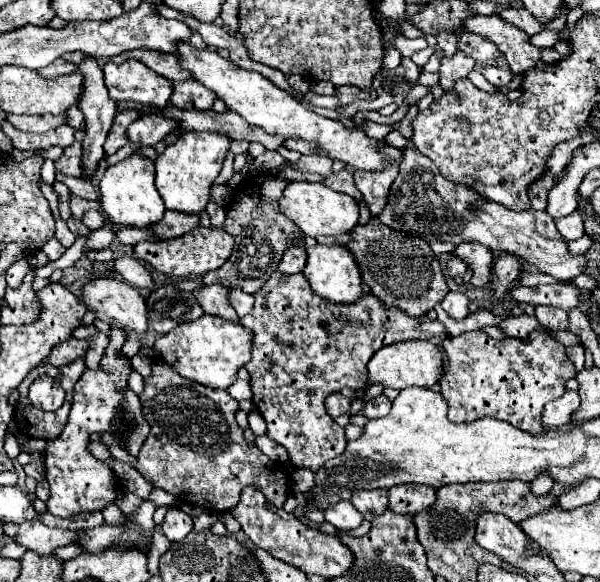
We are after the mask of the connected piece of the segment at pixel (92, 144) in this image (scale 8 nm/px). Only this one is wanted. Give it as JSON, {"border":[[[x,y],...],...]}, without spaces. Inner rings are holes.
{"border":[[[86,58],[84,64],[80,64],[80,72],[84,74],[84,94],[80,96],[78,108],[86,118],[86,136],[82,140],[84,176],[90,178],[96,170],[96,164],[104,156],[102,146],[116,114],[116,102],[110,100],[102,80],[102,68],[94,58]]]}

